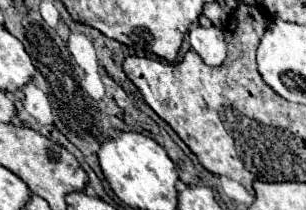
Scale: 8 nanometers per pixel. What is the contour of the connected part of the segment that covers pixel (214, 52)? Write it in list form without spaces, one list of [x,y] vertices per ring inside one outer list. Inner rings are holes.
[[[195,27],[189,31],[191,47],[193,51],[211,67],[217,67],[223,63],[227,53],[227,43],[223,39],[223,31],[217,27]]]

